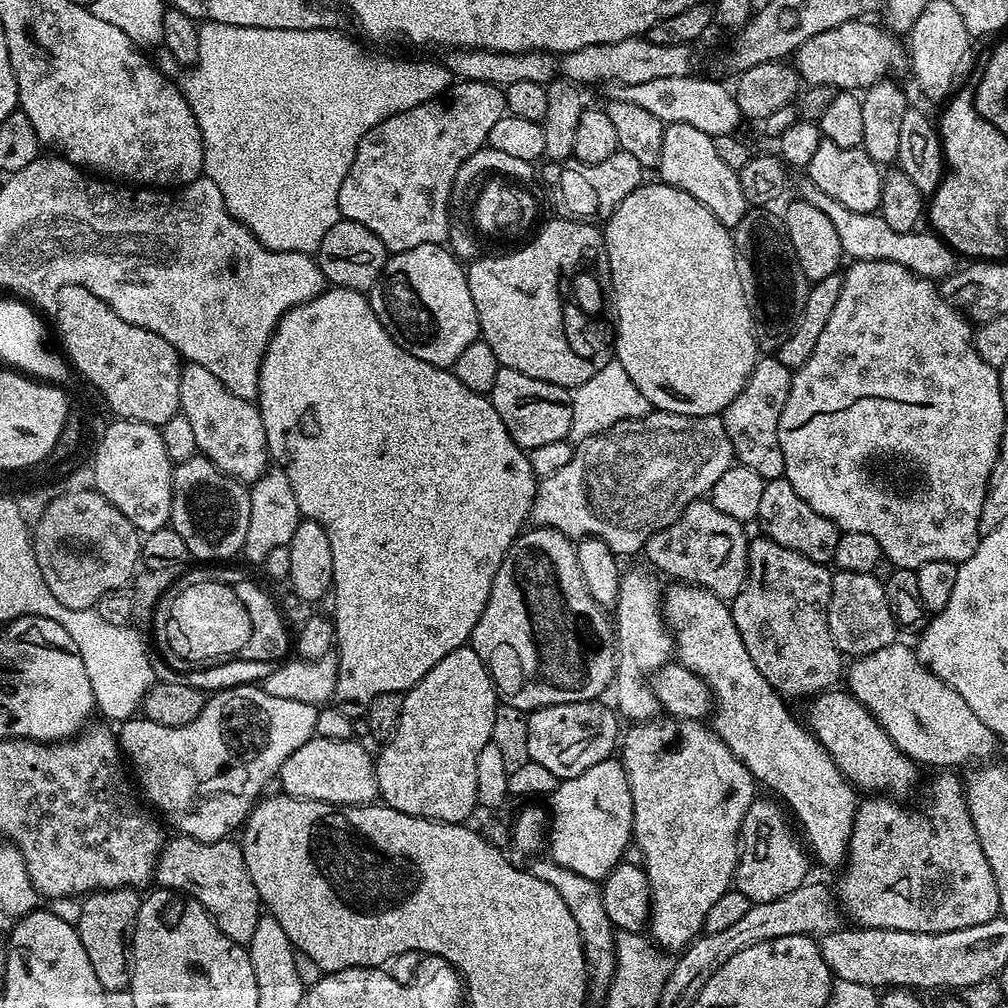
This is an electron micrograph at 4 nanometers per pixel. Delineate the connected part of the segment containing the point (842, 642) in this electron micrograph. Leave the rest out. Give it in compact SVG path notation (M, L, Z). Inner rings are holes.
M837 571L833 575L827 608L827 628L840 652L850 658L859 658L884 649L898 638L898 629L890 612L884 585L877 582L871 573Z

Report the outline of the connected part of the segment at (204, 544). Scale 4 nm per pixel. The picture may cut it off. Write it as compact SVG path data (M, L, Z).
M197 454L172 469L172 518L170 527L186 542L189 557L228 560L244 551L246 526L250 526L249 489L230 478L214 462Z

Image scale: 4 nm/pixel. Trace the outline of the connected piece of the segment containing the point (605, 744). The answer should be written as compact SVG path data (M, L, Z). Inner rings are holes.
M587 700L535 709L528 716L528 758L538 762L538 766L546 766L557 781L574 778L582 770L590 770L590 766L609 759L615 748L617 751L622 727L617 713L609 705L608 708L604 702Z

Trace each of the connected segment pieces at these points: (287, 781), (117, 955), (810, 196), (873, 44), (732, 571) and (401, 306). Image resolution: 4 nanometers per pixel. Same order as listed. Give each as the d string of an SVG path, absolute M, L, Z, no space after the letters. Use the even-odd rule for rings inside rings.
M315 735L294 750L280 768L283 795L299 800L317 800L327 804L371 804L377 799L376 765L359 739L335 740Z
M111 888L105 892L93 892L83 897L76 932L82 938L82 950L94 966L94 975L102 982L105 992L115 994L132 983L132 935L142 896L134 888Z
M804 174L800 176L799 199L810 202L810 206L818 206L830 222L834 222L834 230L842 241L842 250L845 257L852 260L885 260L886 262L898 262L898 266L906 266L916 276L921 276L933 282L939 282L957 271L957 253L953 252L935 231L917 230L914 232L899 232L893 230L876 212L858 212L842 206L842 202L834 202L830 194L822 194L814 182Z
M867 19L847 20L834 30L806 38L794 53L794 67L805 85L825 84L839 90L863 90L888 77L900 78L910 68L910 52L899 35Z
M701 498L696 500L679 516L666 530L658 530L647 542L644 543L642 553L653 564L651 567L657 573L665 572L672 576L673 581L685 584L696 584L699 588L710 590L716 597L725 602L730 602L744 588L744 579L748 576L748 541L749 533L744 533L745 525L741 521L730 518L730 514L722 514L714 505L711 499Z
M423 244L414 246L414 250L389 255L384 273L367 298L386 334L390 334L402 350L439 368L451 369L458 354L480 336L468 273L444 244Z

